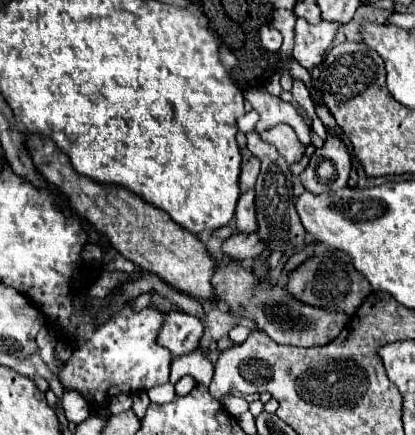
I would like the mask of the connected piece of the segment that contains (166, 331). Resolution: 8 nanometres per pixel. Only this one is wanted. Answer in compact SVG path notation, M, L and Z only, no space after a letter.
M168 312L168 318L160 330L158 344L166 346L174 358L192 352L202 338L202 322L196 316L184 312Z

